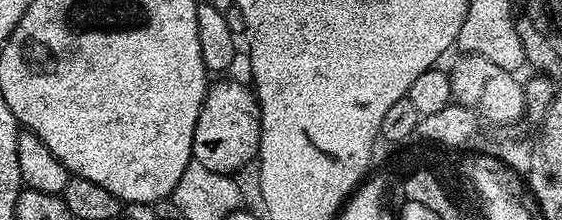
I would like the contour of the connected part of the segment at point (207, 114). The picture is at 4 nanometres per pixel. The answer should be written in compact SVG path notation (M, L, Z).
M219 78L207 89L207 96L197 118L197 126L193 134L194 163L206 166L209 170L238 173L238 168L246 166L259 155L261 142L261 118L259 117L259 101L252 89L239 85L228 78Z

